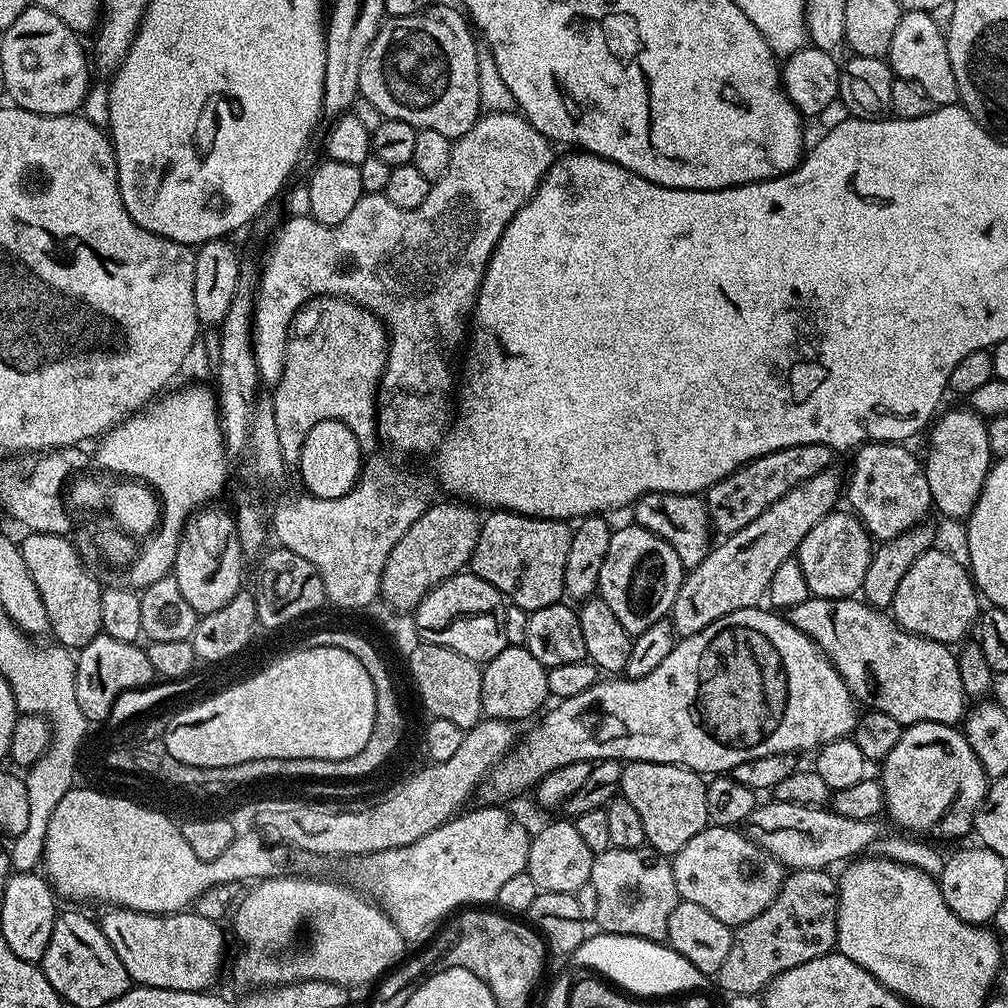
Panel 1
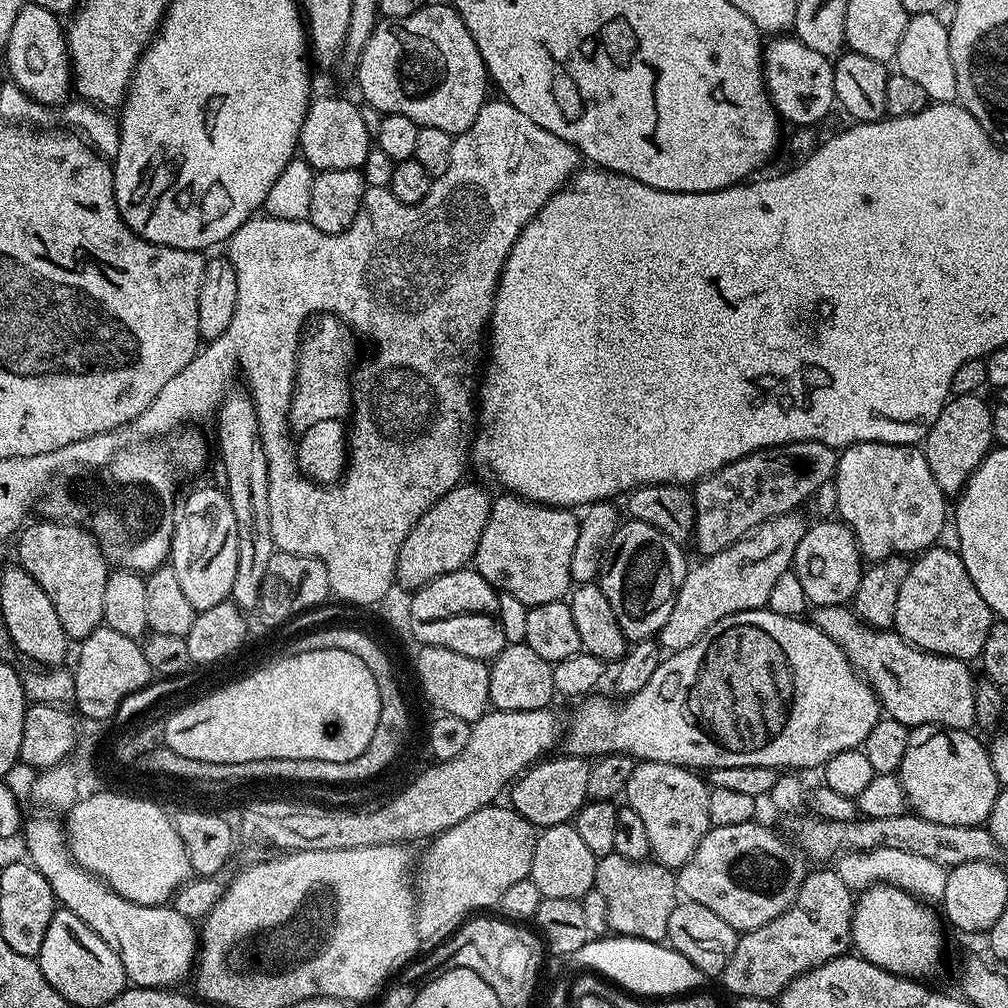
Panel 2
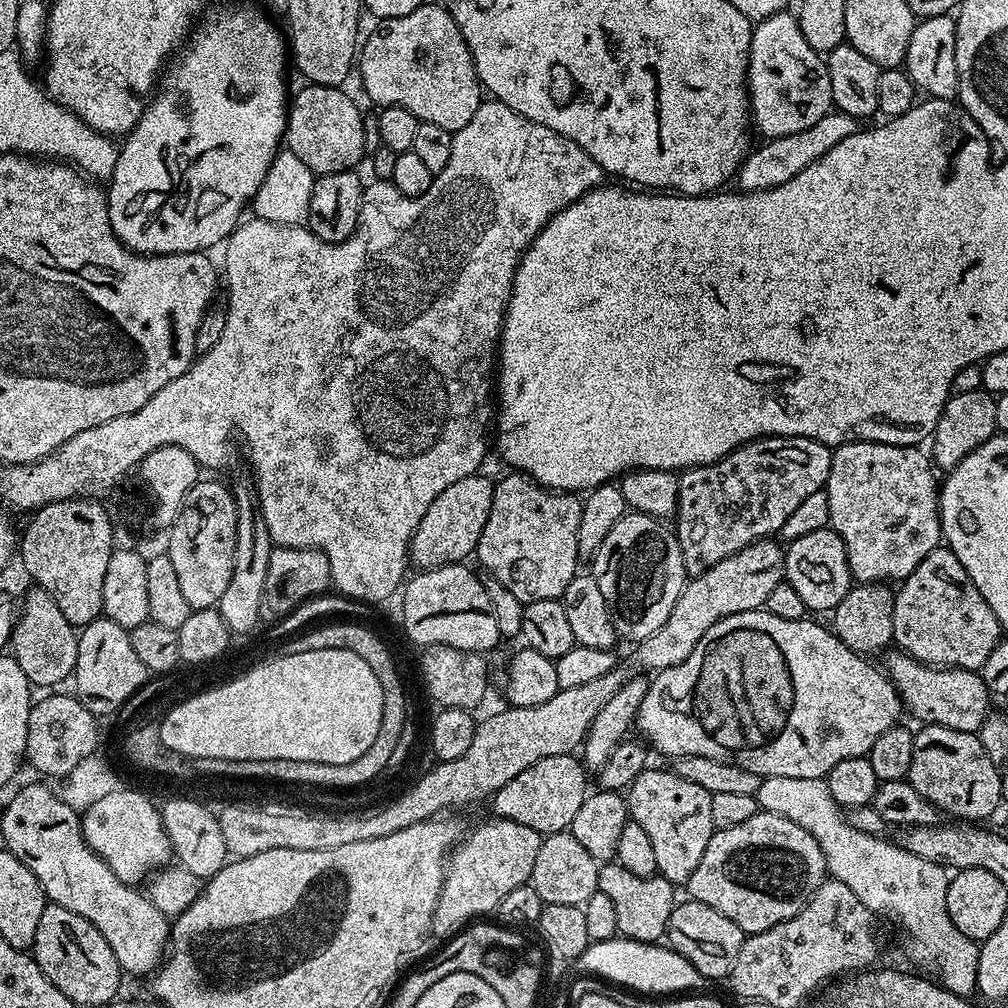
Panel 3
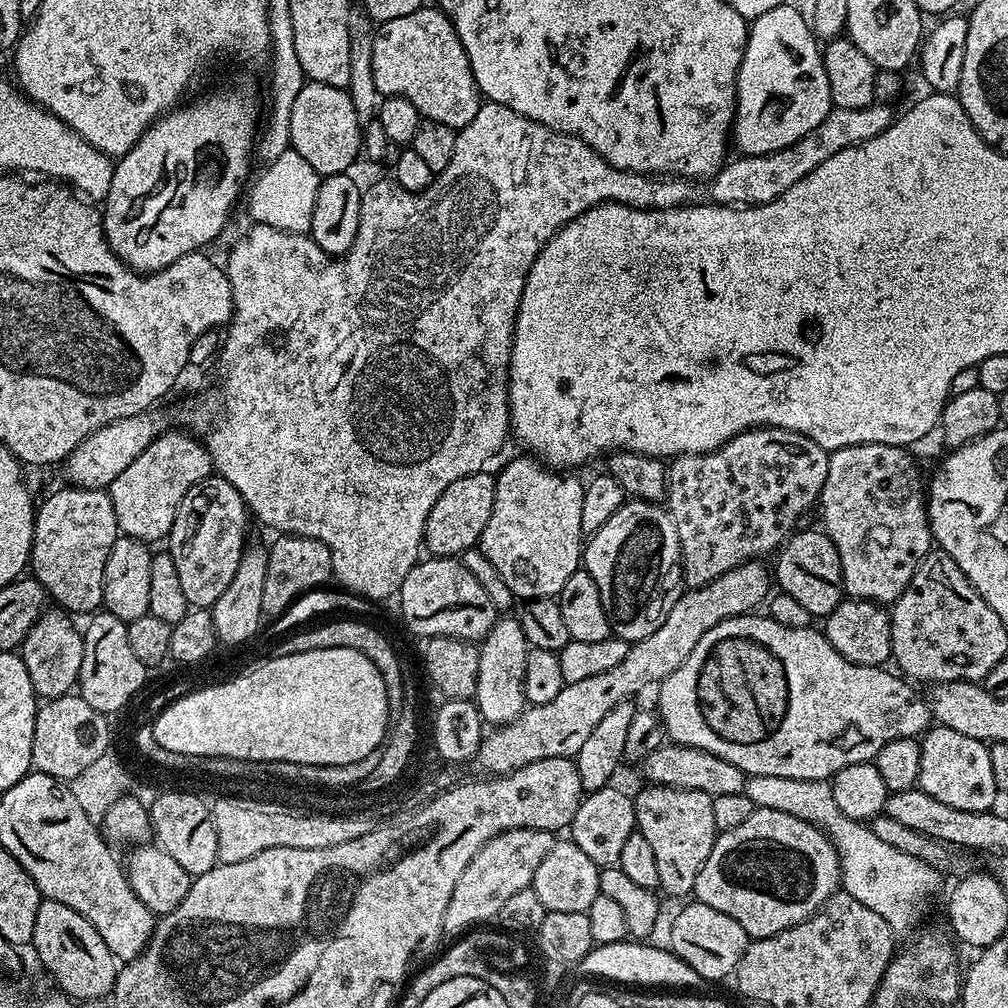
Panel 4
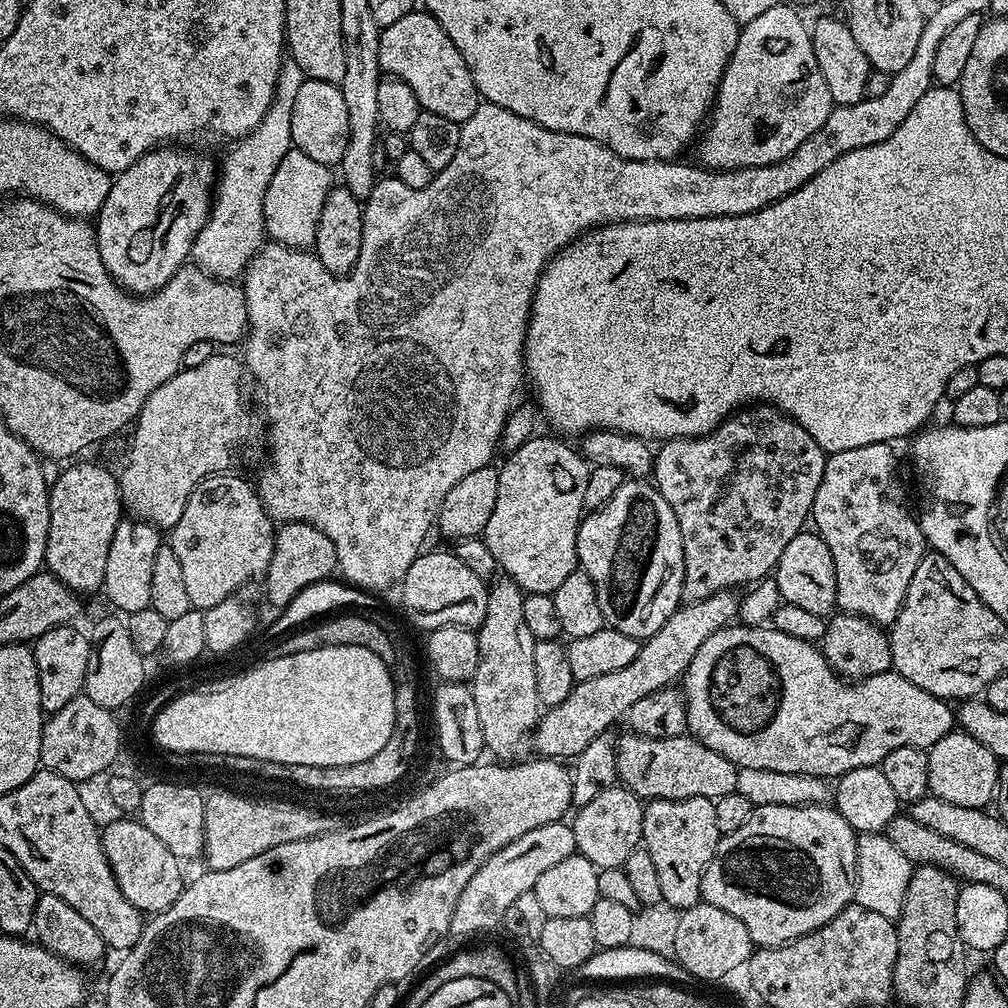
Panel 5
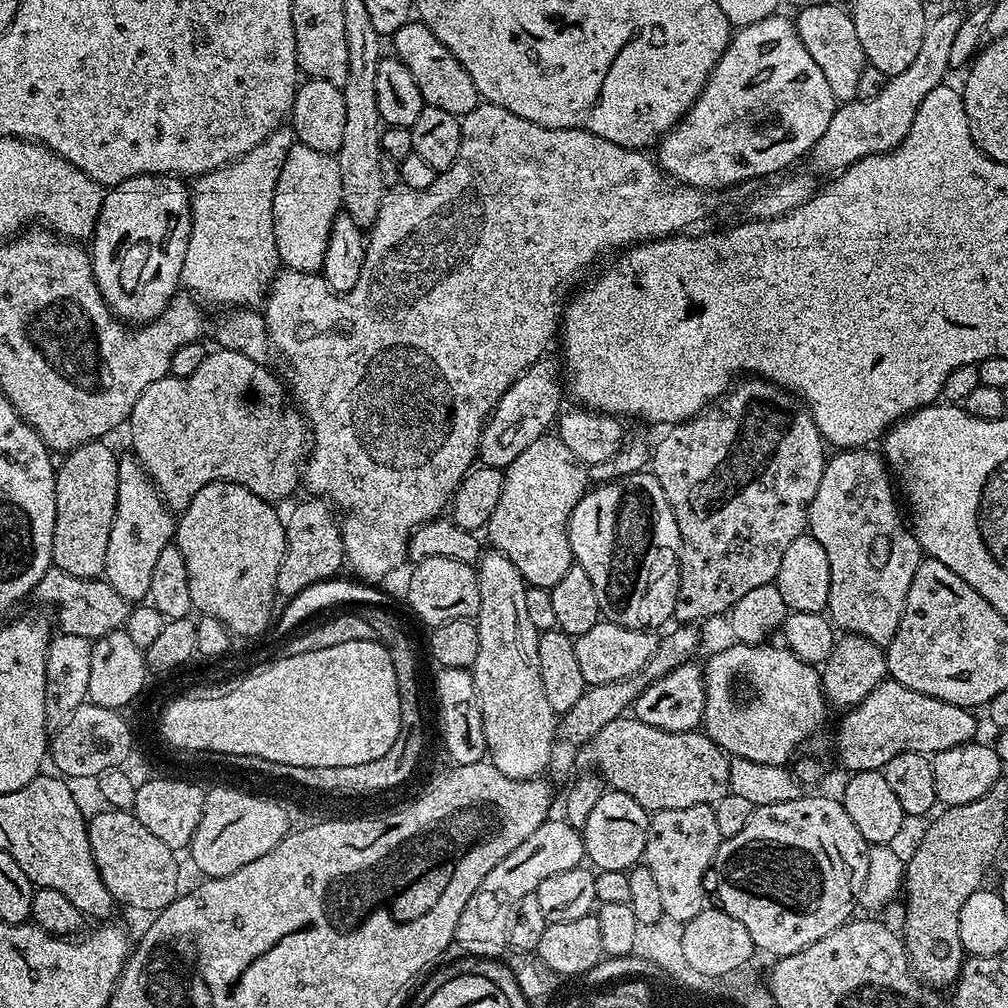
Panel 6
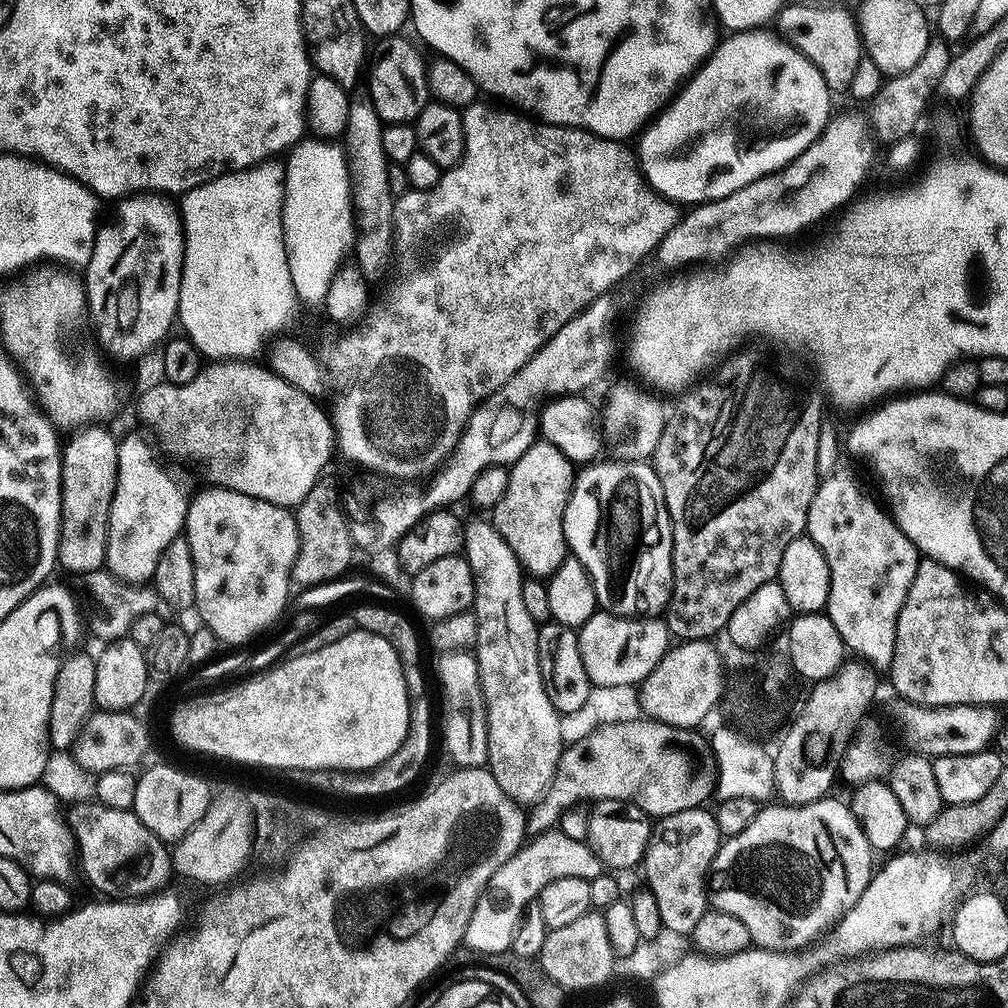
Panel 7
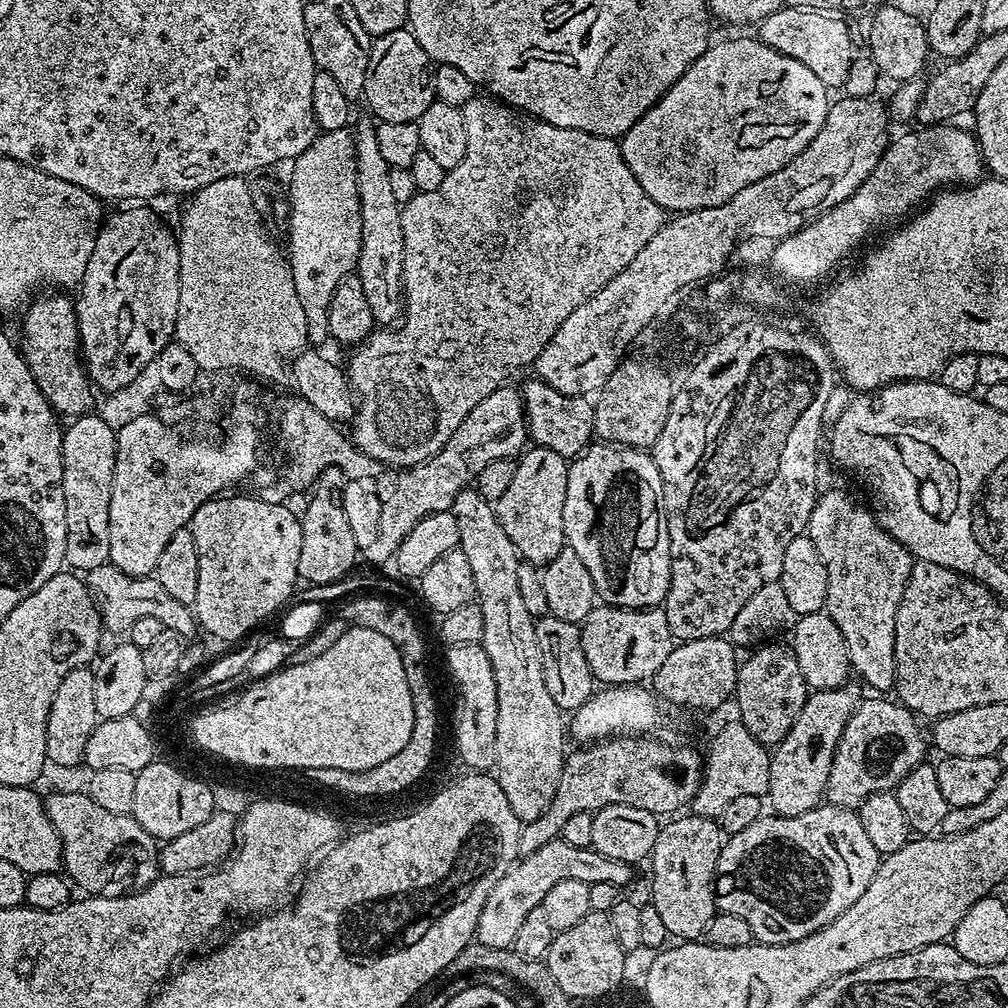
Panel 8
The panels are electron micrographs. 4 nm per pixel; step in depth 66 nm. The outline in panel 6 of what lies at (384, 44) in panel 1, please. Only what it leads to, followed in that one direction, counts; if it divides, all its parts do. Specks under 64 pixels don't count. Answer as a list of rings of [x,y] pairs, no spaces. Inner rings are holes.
[[[423,22],[402,25],[398,31],[392,33],[390,43],[396,59],[401,60],[414,74],[425,104],[438,106],[438,110],[447,110],[448,113],[462,118],[481,103],[480,92],[474,86],[470,74],[466,74],[462,62],[458,62],[458,58],[454,58],[454,54],[450,54],[446,46],[442,46],[442,42]]]

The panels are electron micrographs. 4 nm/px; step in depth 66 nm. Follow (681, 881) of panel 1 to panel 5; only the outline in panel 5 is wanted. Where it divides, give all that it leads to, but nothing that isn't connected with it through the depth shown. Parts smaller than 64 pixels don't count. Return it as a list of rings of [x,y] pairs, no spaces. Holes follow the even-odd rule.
[[[805,804],[804,806],[753,807],[749,820],[741,828],[721,835],[718,846],[714,850],[714,858],[710,858],[702,878],[700,894],[703,903],[718,906],[718,910],[726,910],[726,914],[734,914],[734,918],[738,918],[738,922],[742,922],[742,926],[750,930],[753,945],[761,948],[777,948],[783,944],[789,944],[792,940],[818,930],[826,922],[830,922],[830,918],[834,918],[847,904],[853,903],[856,890],[856,838],[857,833],[853,832],[846,818],[842,818],[842,814],[832,806]]]

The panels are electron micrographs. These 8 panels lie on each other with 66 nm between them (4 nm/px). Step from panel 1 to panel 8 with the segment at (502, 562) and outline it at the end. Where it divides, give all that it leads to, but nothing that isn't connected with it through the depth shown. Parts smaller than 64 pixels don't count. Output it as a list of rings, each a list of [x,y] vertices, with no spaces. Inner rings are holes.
[[[529,447],[515,461],[514,478],[510,478],[506,494],[494,502],[496,521],[506,530],[506,538],[514,542],[516,555],[533,566],[546,566],[566,547],[562,510],[566,502],[568,465],[569,461],[554,450]]]

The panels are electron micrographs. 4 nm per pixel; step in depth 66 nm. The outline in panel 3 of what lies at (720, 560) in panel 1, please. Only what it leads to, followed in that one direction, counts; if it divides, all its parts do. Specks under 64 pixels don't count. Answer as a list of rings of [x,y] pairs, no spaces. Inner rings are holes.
[[[772,538],[755,540],[750,546],[738,550],[738,554],[722,558],[718,566],[710,566],[710,570],[691,577],[678,594],[678,602],[674,602],[670,618],[666,618],[650,638],[639,641],[637,662],[651,670],[678,666],[678,662],[686,662],[686,658],[690,658],[690,650],[698,646],[702,634],[706,634],[714,622],[722,622],[722,618],[730,618],[730,614],[763,609],[774,586],[785,583],[785,549],[779,548],[776,542]]]

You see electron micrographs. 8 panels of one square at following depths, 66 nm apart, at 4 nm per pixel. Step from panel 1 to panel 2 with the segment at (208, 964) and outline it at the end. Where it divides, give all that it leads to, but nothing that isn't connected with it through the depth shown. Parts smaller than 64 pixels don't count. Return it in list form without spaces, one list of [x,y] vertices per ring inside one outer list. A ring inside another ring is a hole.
[[[48,814],[36,815],[40,816],[32,816],[29,820],[27,817],[22,824],[22,837],[24,836],[24,844],[28,847],[29,857],[27,856],[27,859],[32,867],[40,871],[42,878],[50,882],[50,890],[56,896],[57,901],[74,914],[78,914],[78,918],[82,918],[82,922],[86,922],[86,926],[90,926],[90,930],[94,930],[94,934],[98,934],[102,942],[106,942],[106,946],[110,946],[110,950],[118,954],[129,981],[137,988],[168,990],[173,986],[180,986],[187,976],[189,979],[194,972],[198,951],[197,925],[182,914],[178,914],[178,910],[174,910],[171,906],[135,904],[113,892],[105,880],[99,880],[94,873],[86,871],[81,864],[72,859],[66,847],[66,836],[62,831],[61,821],[59,824],[56,821],[59,819]]]

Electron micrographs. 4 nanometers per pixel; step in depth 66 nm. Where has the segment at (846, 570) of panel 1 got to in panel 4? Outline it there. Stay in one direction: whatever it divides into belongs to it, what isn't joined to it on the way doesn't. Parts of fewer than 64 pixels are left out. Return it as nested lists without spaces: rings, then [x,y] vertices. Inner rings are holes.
[[[799,532],[789,536],[779,549],[775,557],[774,580],[779,591],[790,594],[790,598],[795,598],[804,609],[810,610],[813,618],[823,618],[829,616],[845,599],[842,562],[827,532]]]

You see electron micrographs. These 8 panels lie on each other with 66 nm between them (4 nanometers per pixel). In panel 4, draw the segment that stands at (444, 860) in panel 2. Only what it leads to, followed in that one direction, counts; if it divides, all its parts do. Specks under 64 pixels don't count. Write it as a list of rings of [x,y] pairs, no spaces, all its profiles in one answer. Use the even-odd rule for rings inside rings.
[[[515,828],[499,832],[490,842],[474,854],[474,858],[462,870],[462,878],[458,878],[458,886],[454,886],[454,894],[450,894],[450,906],[446,906],[444,915],[444,932],[464,934],[475,929],[483,920],[495,921],[500,915],[503,904],[518,890],[531,888],[534,870],[550,854],[554,843],[553,833],[543,832],[537,828]]]

